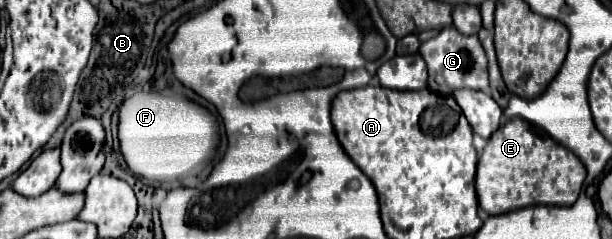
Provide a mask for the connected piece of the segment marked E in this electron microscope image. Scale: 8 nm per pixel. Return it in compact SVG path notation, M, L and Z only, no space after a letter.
M511 118L489 138L479 156L475 192L479 208L487 214L505 214L533 204L571 206L581 192L583 180L585 166L571 150L557 144L545 130L521 118Z

